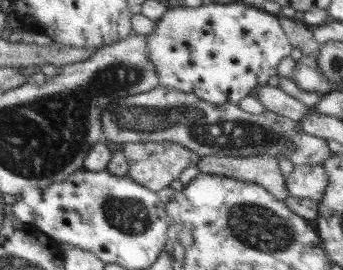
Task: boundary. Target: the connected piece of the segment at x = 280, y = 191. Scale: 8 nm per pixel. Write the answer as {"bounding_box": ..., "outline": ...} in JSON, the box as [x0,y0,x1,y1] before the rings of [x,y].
{"bounding_box":[197,155,290,201],"outline":[[[269,155],[255,157],[200,156],[197,167],[206,174],[224,175],[233,179],[257,183],[281,201],[290,196],[285,186],[285,176],[281,174],[278,160]]]}

